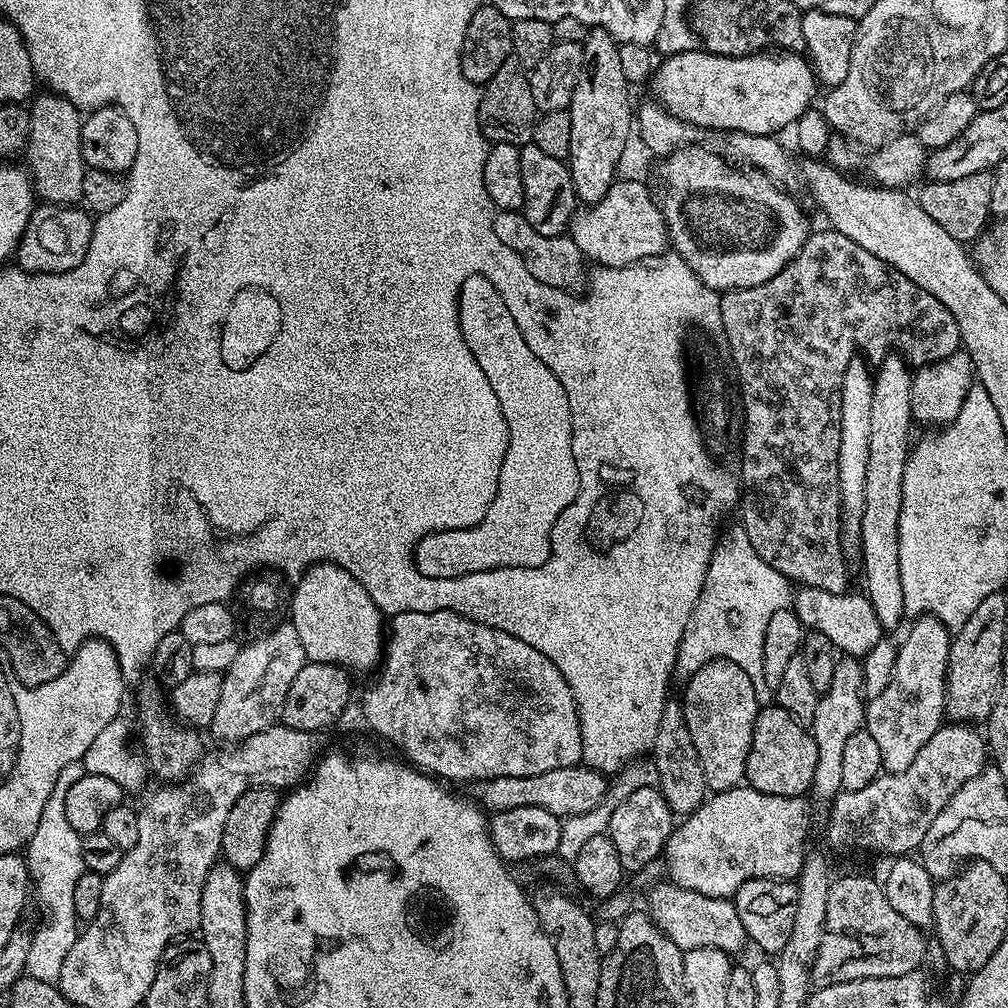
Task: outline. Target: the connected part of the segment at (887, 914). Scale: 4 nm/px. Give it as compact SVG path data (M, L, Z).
M844 876L833 879L832 889L830 890L830 902L828 903L828 926L825 931L822 942L816 951L816 958L812 962L812 978L817 985L841 984L842 982L850 982L851 980L865 980L873 976L874 978L882 978L883 976L901 976L902 974L910 974L917 971L921 967L920 963L924 960L924 936L925 933L918 926L914 926L910 922L906 922L906 918L902 918L902 914L898 914L898 910L894 910L894 906L890 906L890 902L886 902L886 894L879 879L871 880L868 876Z

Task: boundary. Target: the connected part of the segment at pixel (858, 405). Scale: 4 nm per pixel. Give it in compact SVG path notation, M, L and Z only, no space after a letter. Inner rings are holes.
M854 358L842 374L840 391L840 438L838 440L838 486L840 487L840 532L844 554L859 557L862 510L866 498L866 461L870 459L870 402L873 373L863 359Z

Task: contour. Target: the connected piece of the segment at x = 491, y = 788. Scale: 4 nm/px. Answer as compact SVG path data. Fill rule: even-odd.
M580 764L546 770L546 774L530 774L522 778L490 778L478 780L471 785L471 799L484 809L485 813L495 814L502 810L518 810L518 806L542 806L550 814L561 818L586 814L604 801L608 795L609 777L592 768Z

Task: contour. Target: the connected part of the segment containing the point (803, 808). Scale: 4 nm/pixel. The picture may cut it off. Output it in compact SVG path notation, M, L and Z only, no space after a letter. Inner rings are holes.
M747 786L731 788L725 792L711 793L704 803L695 812L683 817L678 826L673 827L670 838L666 845L666 876L673 884L686 890L694 890L698 894L707 896L723 896L725 898L735 897L736 892L747 880L787 880L795 881L799 877L802 866L806 859L804 847L808 844L808 804L807 799L799 796L775 796L774 794L762 794L758 790Z

